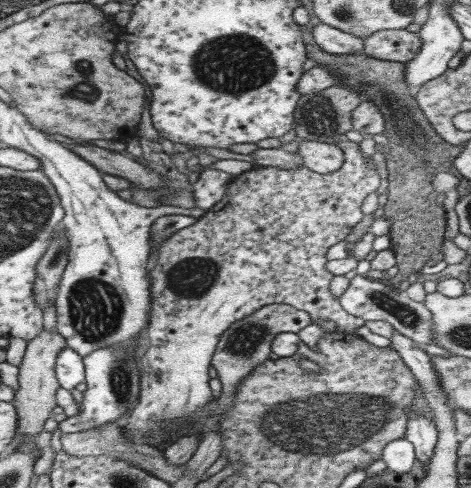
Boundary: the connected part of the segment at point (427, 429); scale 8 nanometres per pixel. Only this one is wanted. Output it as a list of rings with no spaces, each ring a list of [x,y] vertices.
[[[422,414],[417,418],[408,418],[405,439],[411,442],[415,448],[415,458],[418,458],[426,468],[430,464],[430,458],[434,456],[434,448],[438,442],[438,429],[436,424],[424,418]]]

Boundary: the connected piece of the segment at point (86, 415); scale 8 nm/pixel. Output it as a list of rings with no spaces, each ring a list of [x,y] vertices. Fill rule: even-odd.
[[[143,334],[134,340],[130,340],[130,346],[96,348],[92,354],[83,357],[87,388],[83,392],[82,402],[78,404],[80,411],[58,424],[62,433],[94,430],[94,428],[100,428],[108,422],[122,423],[124,421],[124,414],[138,404],[140,396],[141,372],[139,361],[142,347],[139,346],[139,342],[144,344]]]

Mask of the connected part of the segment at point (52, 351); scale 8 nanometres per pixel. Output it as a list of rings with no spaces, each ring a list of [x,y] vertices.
[[[42,330],[34,340],[27,343],[23,361],[19,366],[18,382],[20,387],[14,395],[14,402],[18,402],[16,412],[18,414],[18,427],[16,435],[8,449],[22,446],[22,438],[35,438],[44,430],[44,423],[52,415],[52,410],[56,404],[56,390],[59,388],[59,382],[55,375],[56,358],[60,351],[67,346],[66,340],[58,332]]]

